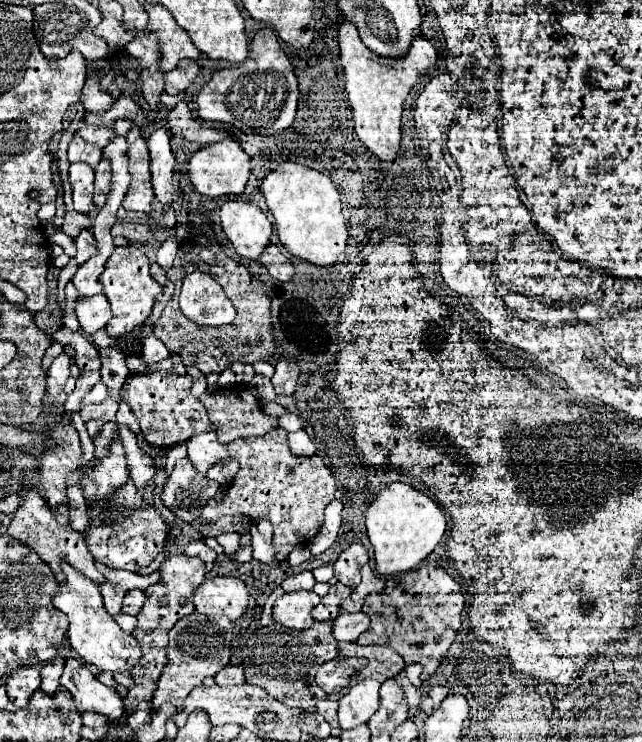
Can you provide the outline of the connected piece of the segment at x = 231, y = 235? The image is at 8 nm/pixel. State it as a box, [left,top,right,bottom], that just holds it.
[220,200,272,260]

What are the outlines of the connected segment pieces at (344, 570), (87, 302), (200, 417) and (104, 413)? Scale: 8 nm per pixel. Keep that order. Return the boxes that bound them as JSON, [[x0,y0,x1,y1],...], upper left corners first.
[[334,544,368,588],[76,294,110,334],[122,372,212,448],[80,398,118,422]]

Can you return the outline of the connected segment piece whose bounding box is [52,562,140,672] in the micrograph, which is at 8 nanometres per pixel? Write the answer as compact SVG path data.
M62 562L60 568L66 574L66 582L60 584L58 592L52 598L52 604L54 604L56 610L64 612L68 616L68 620L70 620L68 640L70 640L72 648L80 654L80 658L86 664L96 666L98 670L130 672L140 660L140 646L136 644L132 634L122 632L122 628L104 610L98 584L88 580L84 574L80 574L76 568L72 568L66 562Z

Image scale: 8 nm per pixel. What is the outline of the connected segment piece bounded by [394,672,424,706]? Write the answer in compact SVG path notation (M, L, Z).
M404 672L396 674L396 676L394 676L394 680L402 686L402 692L404 692L404 696L406 696L406 702L408 702L410 706L420 706L422 698L424 698L422 690L420 690L420 688L416 688L416 686L412 686L412 684L410 684L410 680L404 676Z

